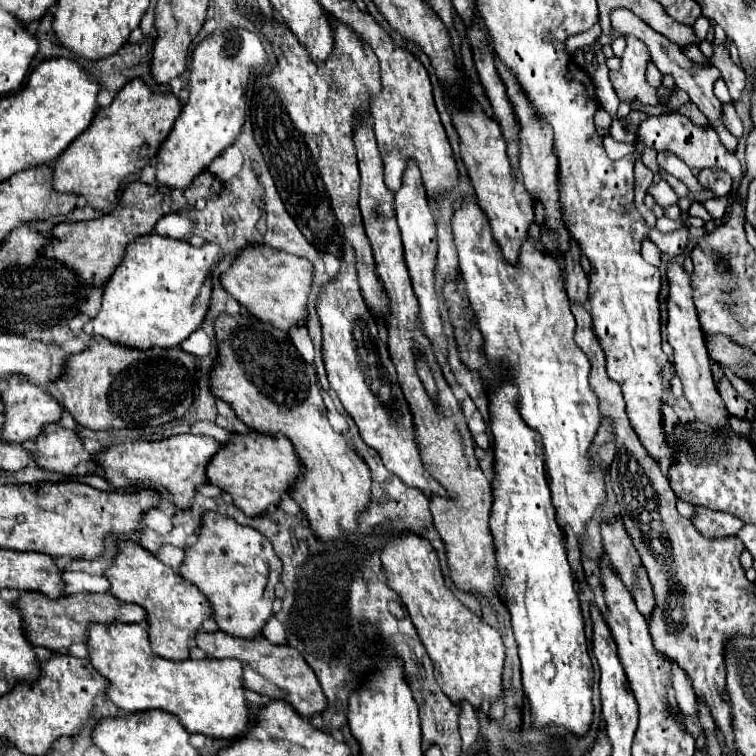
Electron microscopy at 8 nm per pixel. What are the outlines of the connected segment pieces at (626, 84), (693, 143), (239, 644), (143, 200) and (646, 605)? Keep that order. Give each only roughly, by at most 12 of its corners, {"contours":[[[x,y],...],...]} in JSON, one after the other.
{"contours":[[[629,36],[621,70],[609,78],[619,100],[659,104],[645,82],[647,46]],[[679,113],[649,116],[637,148],[669,150],[689,168],[743,178],[713,128]],[[199,632],[209,656],[241,660],[245,688],[305,718],[325,694],[297,648]],[[131,182],[111,214],[55,228],[45,256],[105,284],[183,190]],[[641,568],[641,592],[635,596],[639,612],[649,618],[653,610],[651,584]]]}

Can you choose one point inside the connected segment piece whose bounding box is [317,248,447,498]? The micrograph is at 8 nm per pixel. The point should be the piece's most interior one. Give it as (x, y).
(359, 367)

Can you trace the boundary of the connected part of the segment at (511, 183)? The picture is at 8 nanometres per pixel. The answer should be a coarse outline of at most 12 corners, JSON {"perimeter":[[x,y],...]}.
{"perimeter":[[479,104],[453,108],[461,158],[505,260],[517,266],[533,198]]}

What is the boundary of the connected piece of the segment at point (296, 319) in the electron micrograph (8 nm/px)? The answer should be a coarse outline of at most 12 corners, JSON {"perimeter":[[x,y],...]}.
{"perimeter":[[245,248],[223,288],[257,320],[305,326],[313,264]]}

